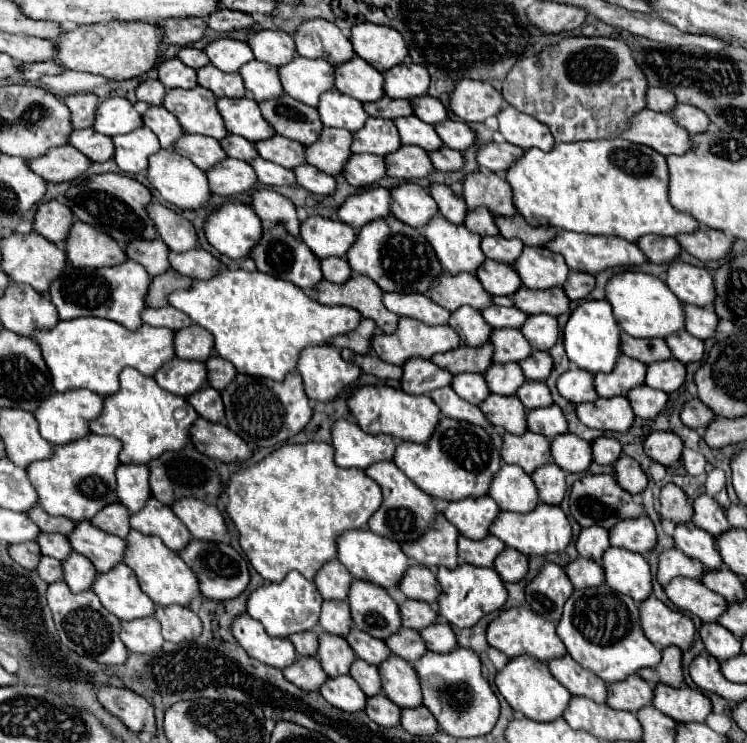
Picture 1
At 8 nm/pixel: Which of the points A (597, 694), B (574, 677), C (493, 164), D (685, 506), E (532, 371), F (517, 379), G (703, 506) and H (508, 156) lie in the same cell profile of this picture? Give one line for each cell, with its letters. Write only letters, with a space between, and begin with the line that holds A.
A B
C H
D
E
F
G

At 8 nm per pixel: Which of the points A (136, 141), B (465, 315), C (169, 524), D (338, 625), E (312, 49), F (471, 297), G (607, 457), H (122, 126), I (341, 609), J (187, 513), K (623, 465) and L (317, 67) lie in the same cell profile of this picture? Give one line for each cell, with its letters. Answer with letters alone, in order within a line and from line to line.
A
B
C
D I
E
F
G
H
J
K
L

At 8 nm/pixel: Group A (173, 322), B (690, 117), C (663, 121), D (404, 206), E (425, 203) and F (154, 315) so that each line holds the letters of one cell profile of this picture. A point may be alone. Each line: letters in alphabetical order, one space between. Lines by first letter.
A F
B
C
D E

